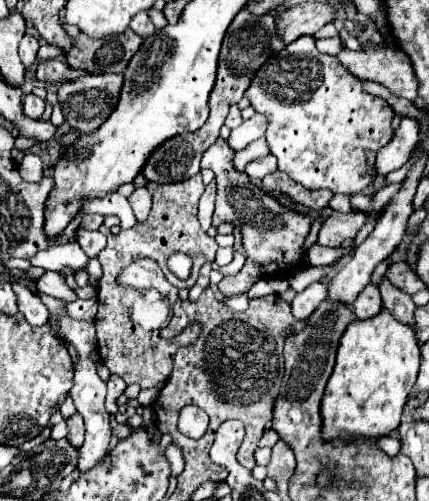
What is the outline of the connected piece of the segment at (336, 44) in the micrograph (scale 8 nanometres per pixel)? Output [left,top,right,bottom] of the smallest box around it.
[316,36,342,56]

